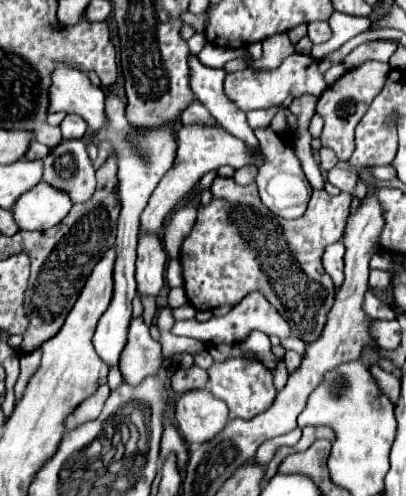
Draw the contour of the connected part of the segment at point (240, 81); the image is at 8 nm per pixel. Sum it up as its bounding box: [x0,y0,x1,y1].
[226,53,328,111]

